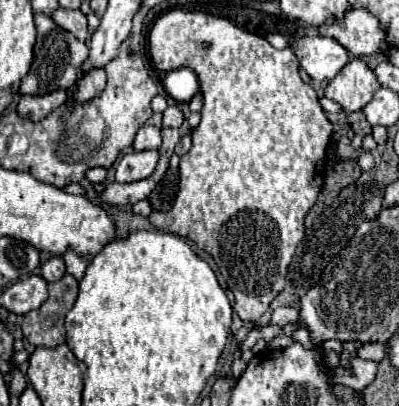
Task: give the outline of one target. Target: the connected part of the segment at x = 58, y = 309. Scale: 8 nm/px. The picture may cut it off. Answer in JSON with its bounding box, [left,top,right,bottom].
[22,275,78,347]

